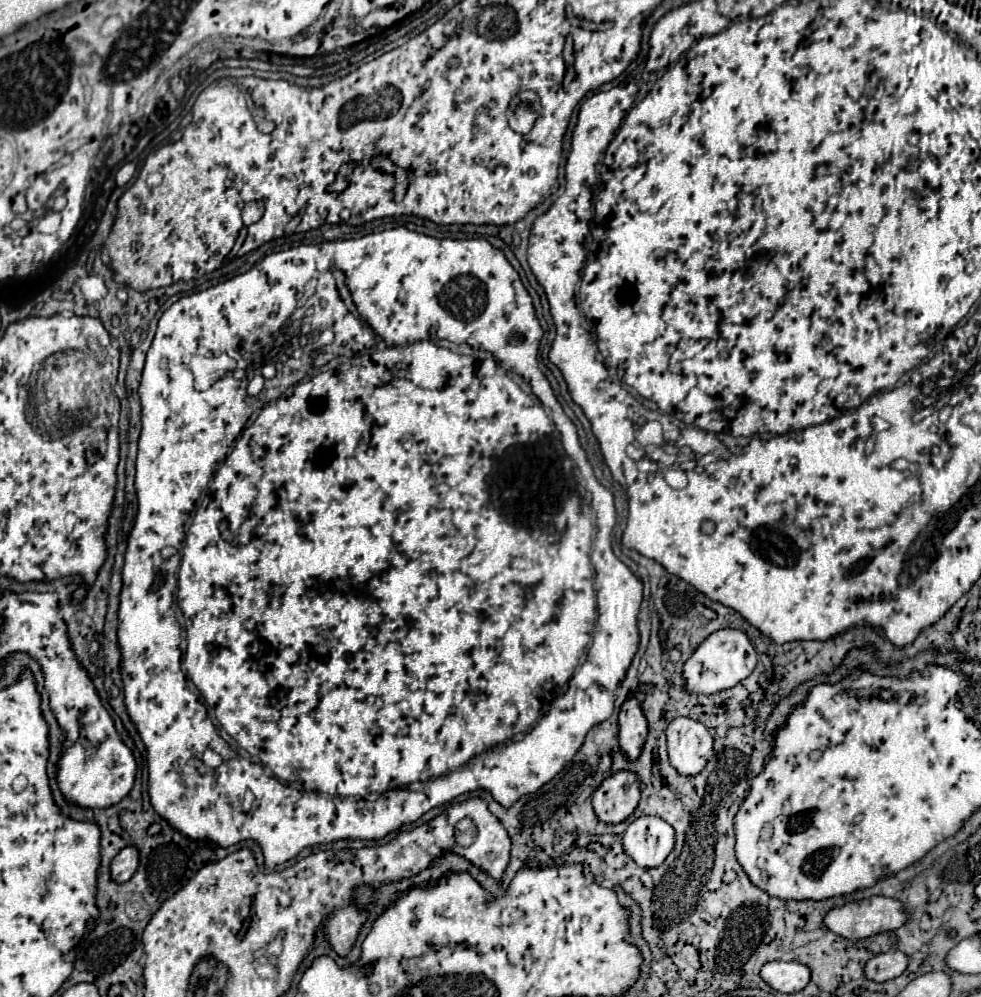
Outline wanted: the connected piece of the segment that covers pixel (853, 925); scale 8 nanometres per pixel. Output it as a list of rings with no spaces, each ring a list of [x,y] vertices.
[[[872,896],[830,908],[824,916],[824,926],[842,938],[856,940],[898,928],[904,920],[908,920],[908,916],[904,916],[904,908],[898,900]]]

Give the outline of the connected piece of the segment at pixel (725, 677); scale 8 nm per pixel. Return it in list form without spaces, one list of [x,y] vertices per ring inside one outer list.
[[[722,628],[712,632],[696,650],[694,654],[684,662],[682,668],[682,680],[688,694],[716,694],[722,690],[728,690],[748,678],[752,670],[756,668],[756,648],[746,636],[746,632],[738,628]]]

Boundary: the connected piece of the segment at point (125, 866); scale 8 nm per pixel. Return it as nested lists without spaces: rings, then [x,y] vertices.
[[[126,846],[114,856],[110,864],[110,876],[114,882],[122,884],[132,878],[136,868],[138,868],[138,850],[134,846]]]

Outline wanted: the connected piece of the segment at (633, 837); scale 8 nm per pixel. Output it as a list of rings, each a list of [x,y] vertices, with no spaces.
[[[660,816],[636,818],[622,836],[624,852],[642,868],[660,866],[674,850],[676,832]]]

